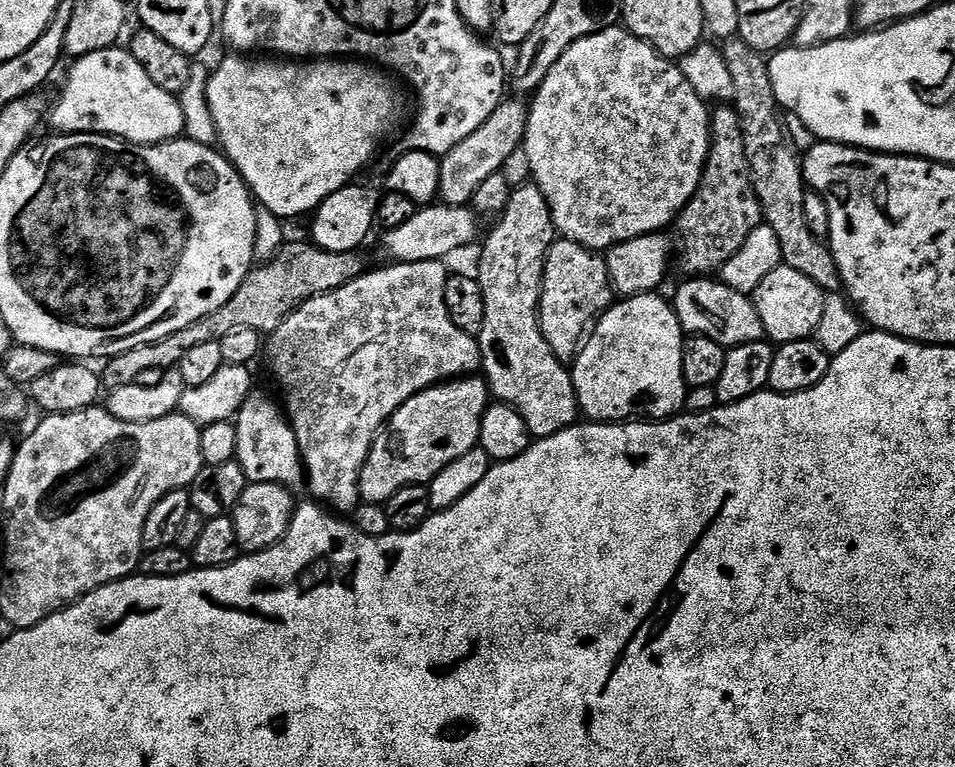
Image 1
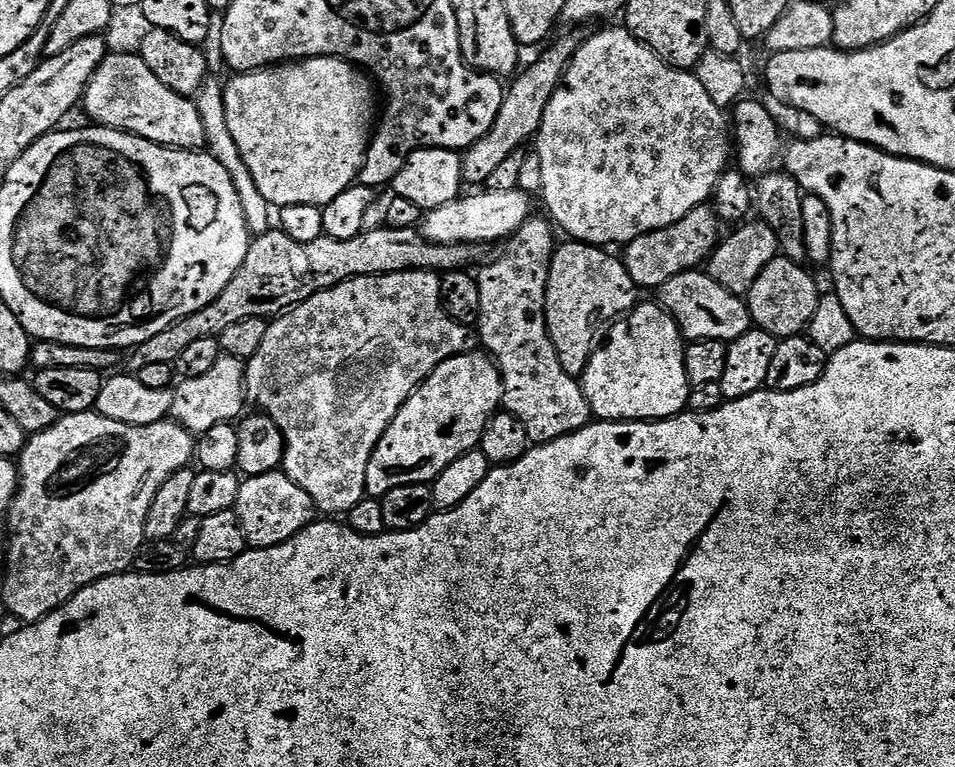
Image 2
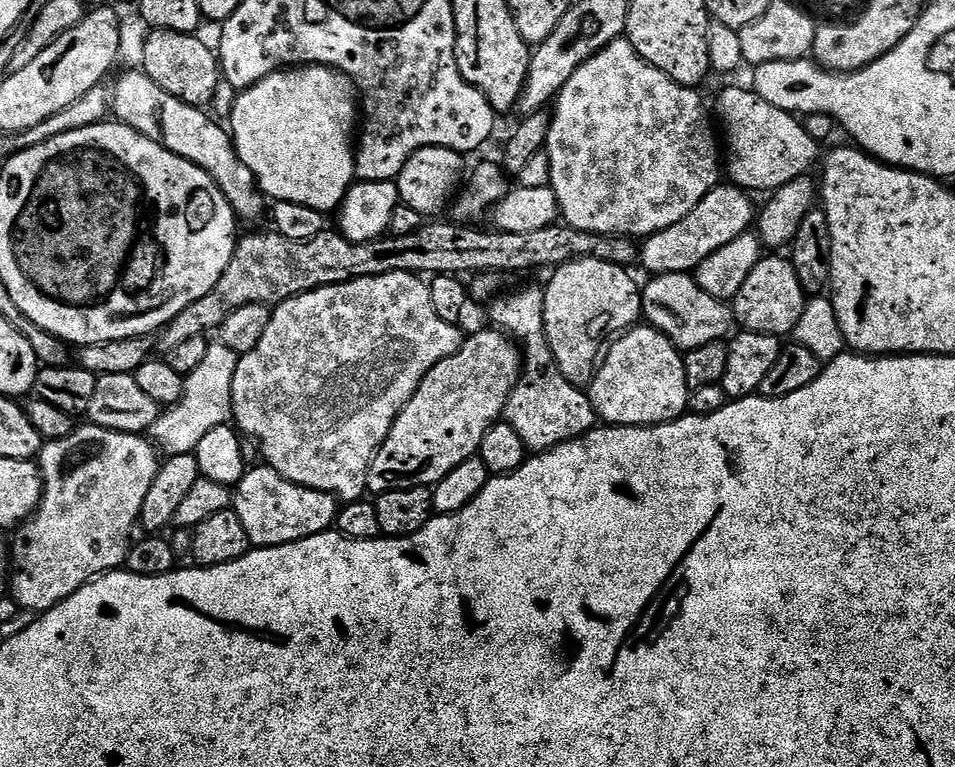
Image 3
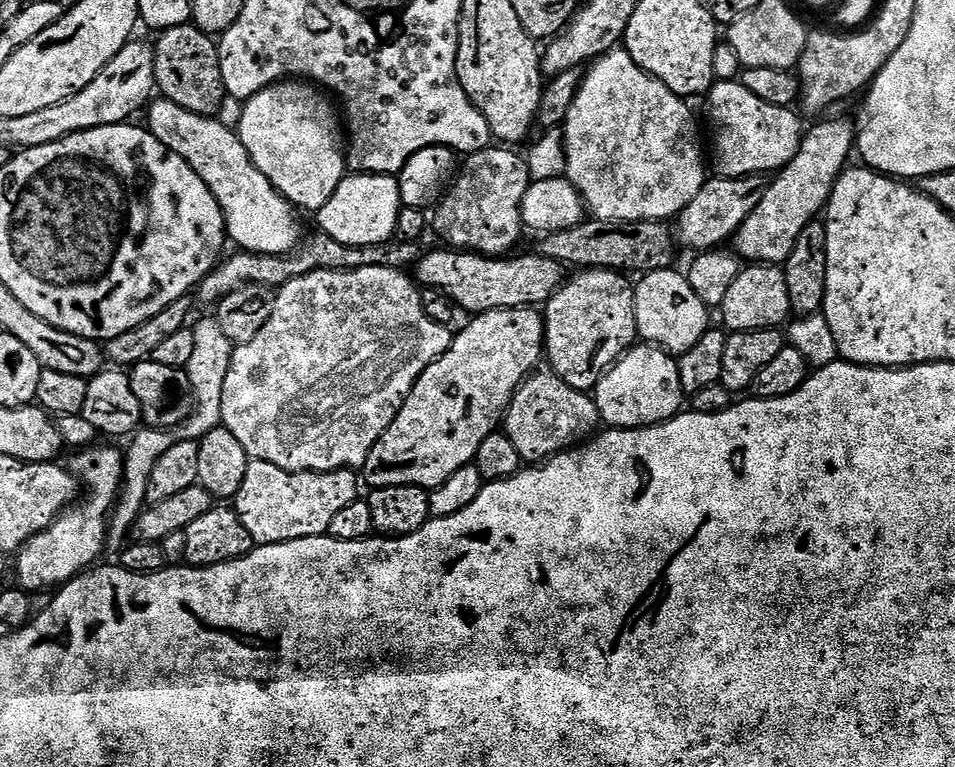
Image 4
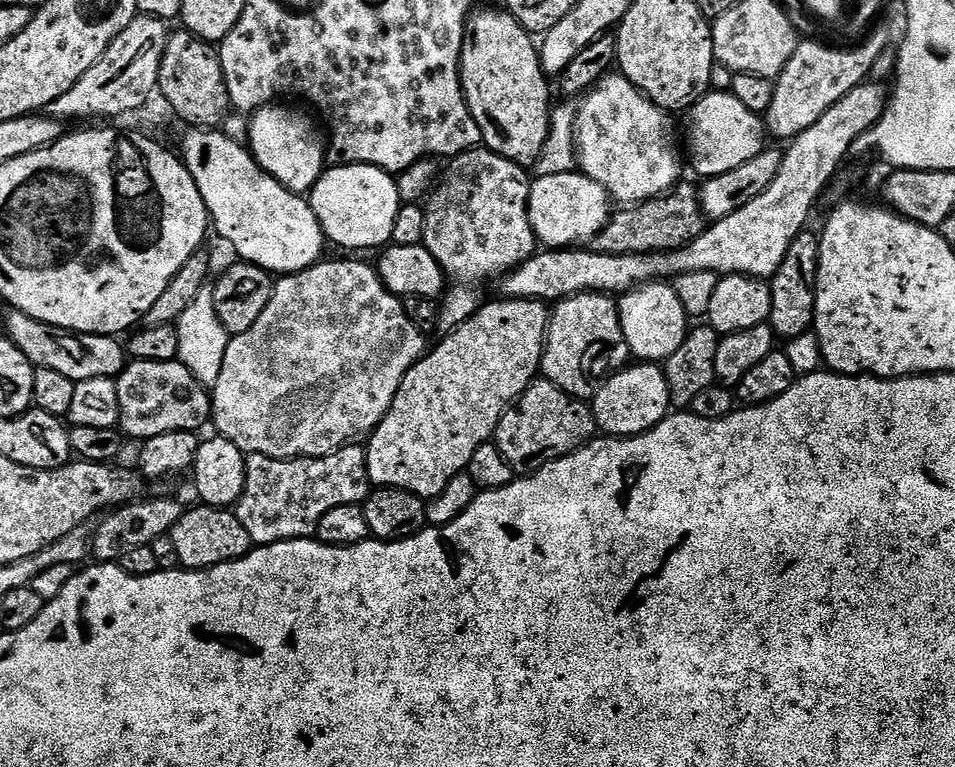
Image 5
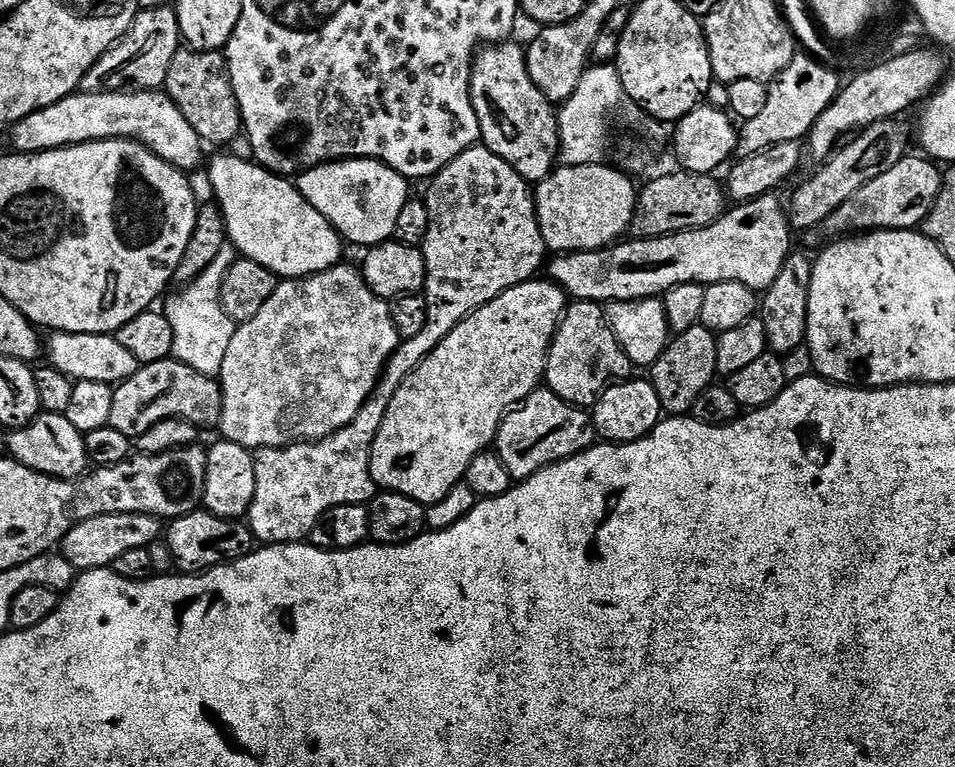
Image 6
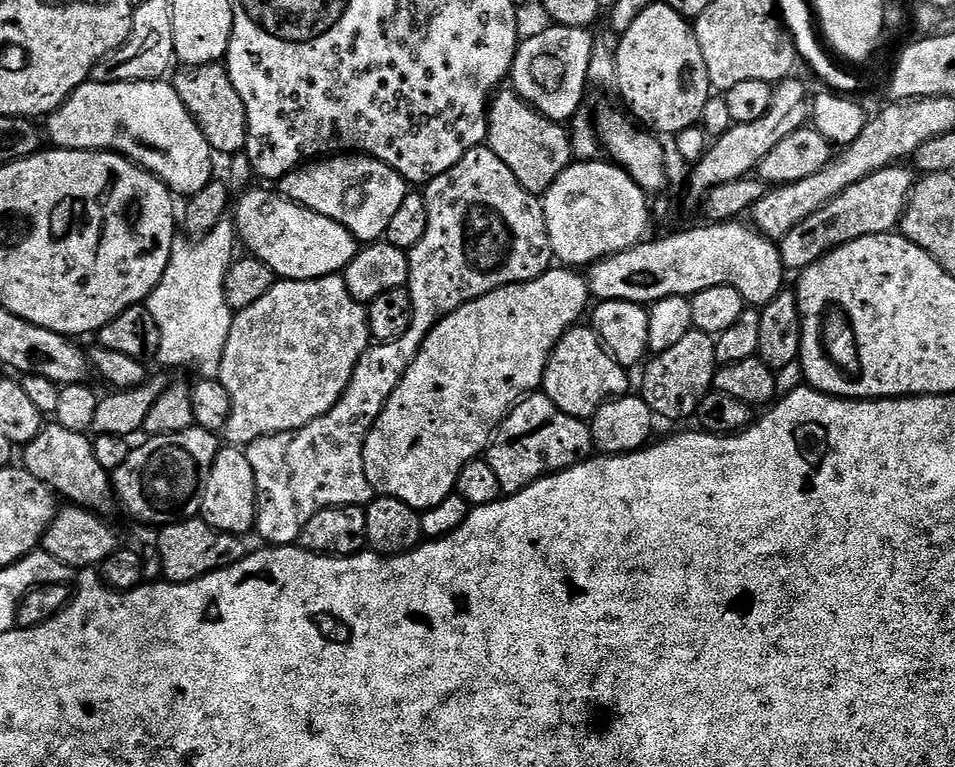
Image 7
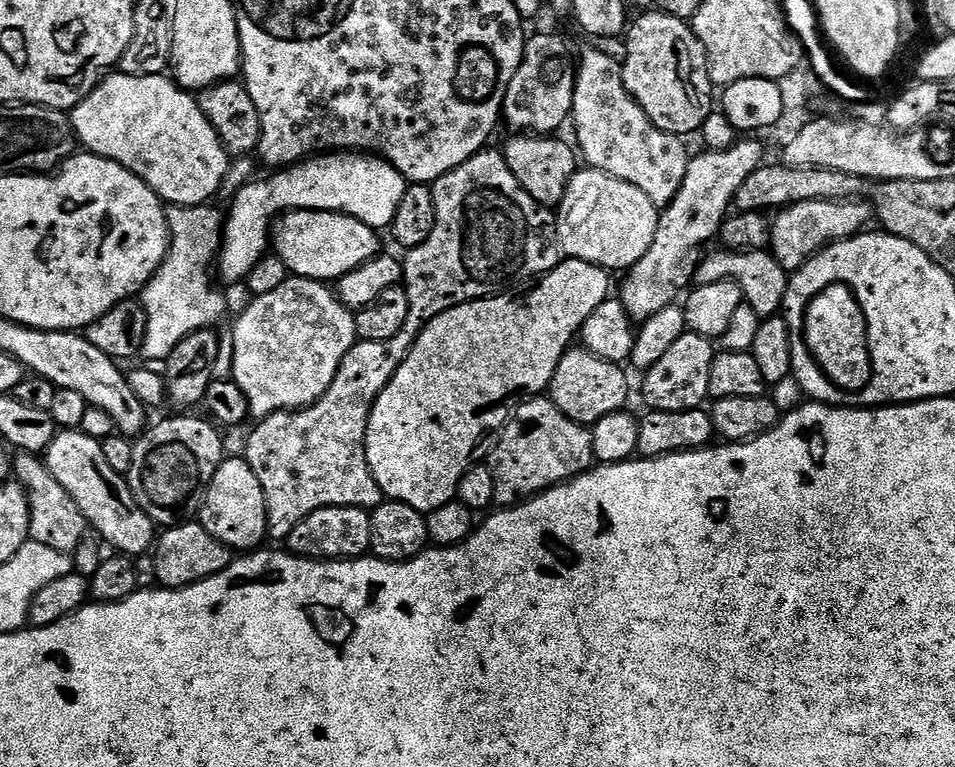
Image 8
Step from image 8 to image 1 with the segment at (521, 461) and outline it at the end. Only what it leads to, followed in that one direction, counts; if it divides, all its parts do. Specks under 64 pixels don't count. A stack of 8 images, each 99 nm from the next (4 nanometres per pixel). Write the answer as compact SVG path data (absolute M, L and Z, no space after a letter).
M528 182L513 191L504 215L495 221L496 229L488 236L480 252L478 273L483 294L483 324L478 333L481 369L489 386L489 395L499 403L510 405L526 422L533 439L553 436L577 423L580 416L576 392L572 386L572 373L550 350L546 338L540 333L540 289L544 283L544 259L558 233L546 198L535 183Z

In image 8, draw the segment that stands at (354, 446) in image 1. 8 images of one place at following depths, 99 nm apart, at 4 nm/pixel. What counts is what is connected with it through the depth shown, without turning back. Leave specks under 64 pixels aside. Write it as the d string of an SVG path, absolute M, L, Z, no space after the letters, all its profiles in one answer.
M305 276L284 280L282 286L278 286L278 290L270 290L270 294L262 294L251 302L253 304L237 318L236 325L232 328L232 372L230 372L231 379L235 380L242 394L246 394L249 413L253 417L263 418L275 412L291 412L298 408L308 408L314 402L318 402L318 398L322 398L322 394L326 394L326 390L330 388L330 382L334 382L334 374L338 372L342 358L346 358L348 351L358 342L355 315L340 301L340 297L325 281L308 280Z

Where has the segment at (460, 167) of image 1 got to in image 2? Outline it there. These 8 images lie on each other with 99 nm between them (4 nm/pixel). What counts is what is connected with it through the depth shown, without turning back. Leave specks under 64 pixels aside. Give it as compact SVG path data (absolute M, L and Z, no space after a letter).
M562 37L550 48L545 47L543 49L545 52L541 54L540 60L534 61L528 69L525 67L511 81L511 83L513 82L512 88L510 84L505 91L502 110L498 110L498 118L494 122L494 126L490 126L490 130L484 137L463 153L463 179L468 184L480 184L483 180L490 179L492 175L497 175L502 162L506 161L506 158L509 158L510 154L519 148L524 148L527 145L527 140L529 143L535 137L540 130L546 106L553 94L556 93L556 87L563 80L564 71L568 69L568 63L571 62L572 55L580 49L581 43L581 37Z

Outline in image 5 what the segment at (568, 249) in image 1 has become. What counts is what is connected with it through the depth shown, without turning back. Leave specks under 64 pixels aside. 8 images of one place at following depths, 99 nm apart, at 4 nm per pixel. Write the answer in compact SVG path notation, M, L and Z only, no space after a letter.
M579 292L568 300L559 301L551 309L548 335L544 342L543 379L560 387L566 394L588 402L629 360L620 309L611 295Z

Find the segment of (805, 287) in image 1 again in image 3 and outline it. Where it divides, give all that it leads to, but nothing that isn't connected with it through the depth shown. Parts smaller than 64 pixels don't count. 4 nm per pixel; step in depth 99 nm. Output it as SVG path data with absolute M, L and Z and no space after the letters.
M768 254L760 259L754 270L750 270L750 278L746 278L730 307L735 323L743 331L788 338L798 326L798 318L802 318L805 303L806 293L802 282L798 282L791 259L784 257L783 260L780 254Z

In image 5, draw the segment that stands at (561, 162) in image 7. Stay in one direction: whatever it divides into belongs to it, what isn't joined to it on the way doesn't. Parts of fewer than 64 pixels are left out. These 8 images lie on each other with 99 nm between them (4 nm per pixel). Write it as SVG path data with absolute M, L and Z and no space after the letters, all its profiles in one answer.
M473 11L464 28L464 45L460 55L460 85L464 91L464 101L468 104L474 122L478 122L483 147L515 164L535 165L546 145L548 128L551 126L549 77L541 68L537 45L532 45L533 37L512 17L511 12L480 11Z

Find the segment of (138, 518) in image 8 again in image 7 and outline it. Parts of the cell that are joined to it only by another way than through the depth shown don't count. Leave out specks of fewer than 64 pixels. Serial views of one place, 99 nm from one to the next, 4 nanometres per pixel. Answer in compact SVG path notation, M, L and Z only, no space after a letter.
M52 422L42 429L38 438L23 445L22 452L22 467L63 499L65 496L68 499L65 501L97 514L104 514L104 511L114 504L112 477L106 470L102 470L102 466L98 466L98 458L94 458L92 440L85 433L66 430L61 424Z

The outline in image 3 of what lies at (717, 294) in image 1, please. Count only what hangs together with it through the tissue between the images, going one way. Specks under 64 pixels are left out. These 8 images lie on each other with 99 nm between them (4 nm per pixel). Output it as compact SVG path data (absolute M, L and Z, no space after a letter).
M667 272L664 276L652 276L649 281L642 288L643 319L666 334L666 338L670 338L677 348L687 350L706 346L706 342L724 340L733 331L734 313L731 307L725 301L706 294L706 290L698 286L695 275Z

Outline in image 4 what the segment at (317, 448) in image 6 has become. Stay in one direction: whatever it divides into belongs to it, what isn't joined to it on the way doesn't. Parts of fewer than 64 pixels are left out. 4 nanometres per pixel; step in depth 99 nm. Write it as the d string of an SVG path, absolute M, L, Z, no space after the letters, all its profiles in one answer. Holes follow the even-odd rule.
M489 146L471 153L459 165L458 175L434 208L434 228L436 224L445 245L497 258L515 249L522 233L522 202L530 183L525 157L516 152L508 146ZM249 460L246 478L234 498L234 507L242 526L250 530L253 545L285 544L287 540L301 540L327 533L334 514L338 514L360 495L362 480L353 469L341 468L338 472L287 472L270 462Z

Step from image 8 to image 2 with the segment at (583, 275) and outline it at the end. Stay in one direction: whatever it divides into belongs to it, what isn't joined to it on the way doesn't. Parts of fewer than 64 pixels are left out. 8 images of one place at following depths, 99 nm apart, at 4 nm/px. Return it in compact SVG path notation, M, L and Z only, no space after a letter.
M476 351L451 356L439 364L400 407L366 466L364 491L369 497L383 498L390 490L411 484L431 485L450 462L479 445L489 416L501 407L504 386L496 361Z

